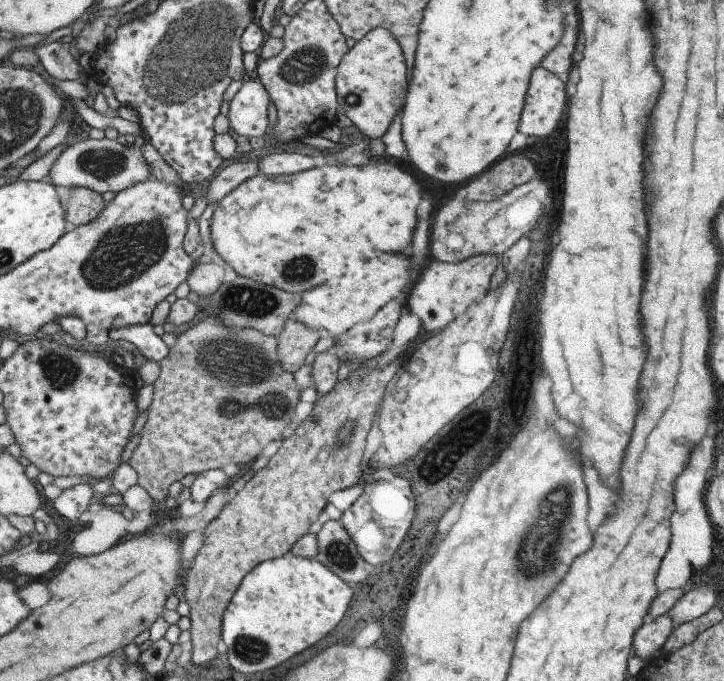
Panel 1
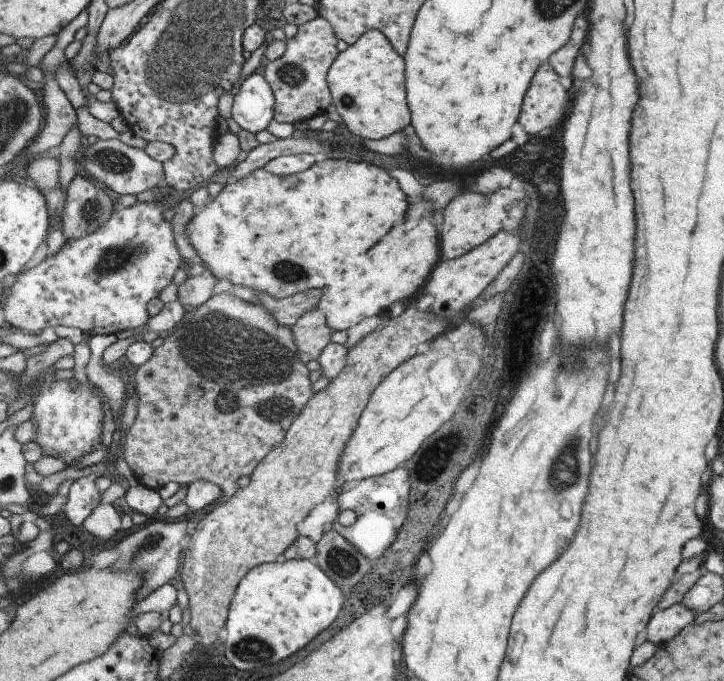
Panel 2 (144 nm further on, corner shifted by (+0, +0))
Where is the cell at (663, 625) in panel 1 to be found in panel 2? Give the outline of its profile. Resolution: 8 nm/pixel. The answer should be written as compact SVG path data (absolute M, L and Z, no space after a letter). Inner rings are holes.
M683 602L675 604L673 608L667 608L667 610L655 610L645 628L645 638L647 638L647 642L661 646L661 644L669 642L685 626L691 626L693 622L695 622L695 612L691 608L687 608Z

